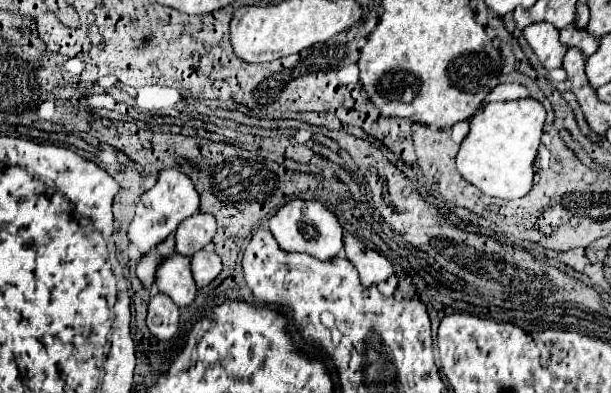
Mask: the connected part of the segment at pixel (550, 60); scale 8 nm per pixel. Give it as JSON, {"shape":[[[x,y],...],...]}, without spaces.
{"shape":[[[548,23],[528,25],[524,29],[524,37],[546,71],[554,71],[562,65],[566,47],[560,43],[558,29],[554,25],[548,25]]]}

